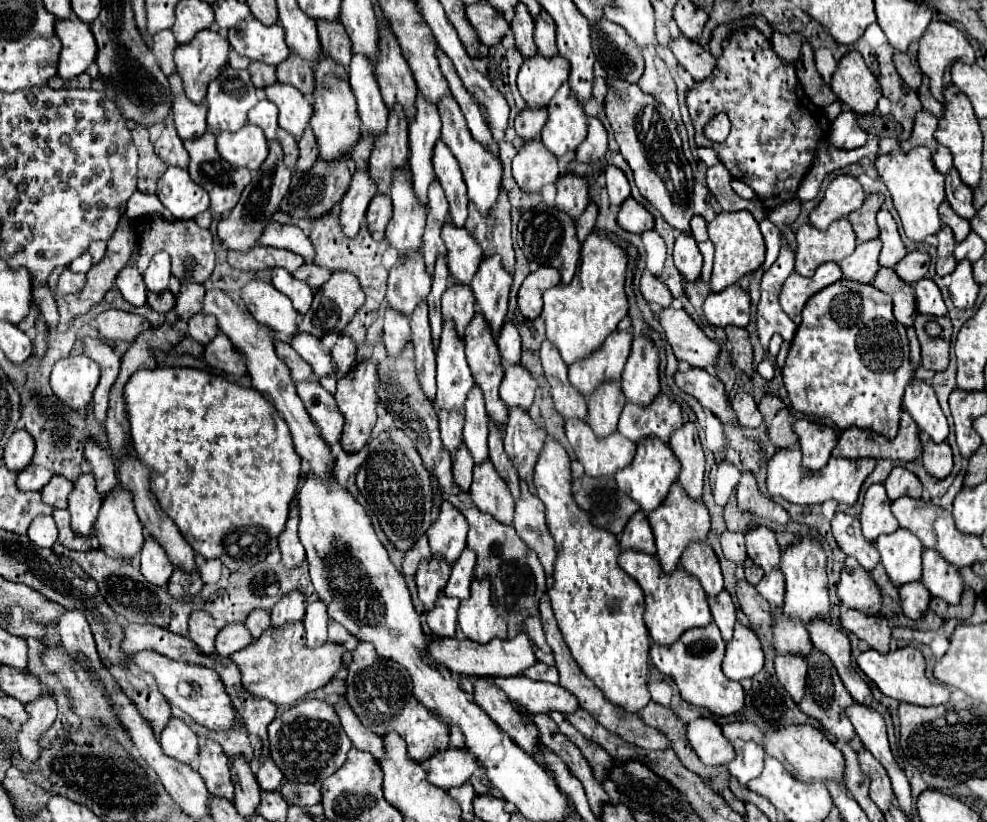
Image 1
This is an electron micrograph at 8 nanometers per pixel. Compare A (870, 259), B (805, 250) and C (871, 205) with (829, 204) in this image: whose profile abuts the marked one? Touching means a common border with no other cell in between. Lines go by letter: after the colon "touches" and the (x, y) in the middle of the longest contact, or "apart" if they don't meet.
A: apart
B: touches (829, 224)
C: touches (858, 207)

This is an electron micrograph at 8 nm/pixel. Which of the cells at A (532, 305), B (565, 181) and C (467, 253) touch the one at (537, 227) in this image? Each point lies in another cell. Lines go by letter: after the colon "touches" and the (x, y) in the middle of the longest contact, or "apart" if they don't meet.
A: touches (555, 269)
B: touches (564, 212)
C: apart

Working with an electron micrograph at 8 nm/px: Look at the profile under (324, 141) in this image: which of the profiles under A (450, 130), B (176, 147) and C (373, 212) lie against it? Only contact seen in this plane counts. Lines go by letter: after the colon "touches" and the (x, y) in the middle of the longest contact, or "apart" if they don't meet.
A: apart
B: apart
C: apart

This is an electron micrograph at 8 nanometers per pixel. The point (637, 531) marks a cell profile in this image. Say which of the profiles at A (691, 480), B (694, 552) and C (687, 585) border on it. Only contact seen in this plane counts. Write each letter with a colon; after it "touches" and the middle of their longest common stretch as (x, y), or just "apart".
A: apart
B: apart
C: touches (638, 550)

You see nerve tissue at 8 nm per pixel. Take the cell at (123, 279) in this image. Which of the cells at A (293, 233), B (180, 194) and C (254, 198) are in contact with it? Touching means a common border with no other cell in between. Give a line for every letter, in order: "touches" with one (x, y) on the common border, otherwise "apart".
A: apart
B: apart
C: apart

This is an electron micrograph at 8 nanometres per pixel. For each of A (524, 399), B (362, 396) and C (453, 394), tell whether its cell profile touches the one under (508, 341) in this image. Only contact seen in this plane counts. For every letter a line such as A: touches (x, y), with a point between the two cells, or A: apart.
A: touches (513, 364)
B: apart
C: apart

